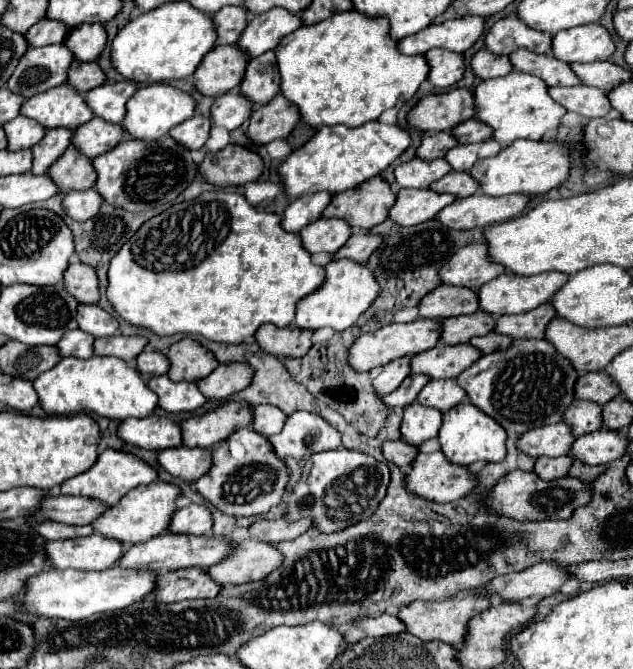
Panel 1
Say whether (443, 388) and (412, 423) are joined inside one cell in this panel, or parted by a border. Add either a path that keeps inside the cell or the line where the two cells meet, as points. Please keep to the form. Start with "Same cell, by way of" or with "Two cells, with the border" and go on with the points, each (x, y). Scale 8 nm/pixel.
Two cells, with the border (417, 400), (426, 407), (435, 407), (436, 409), (439, 409), (442, 415)

